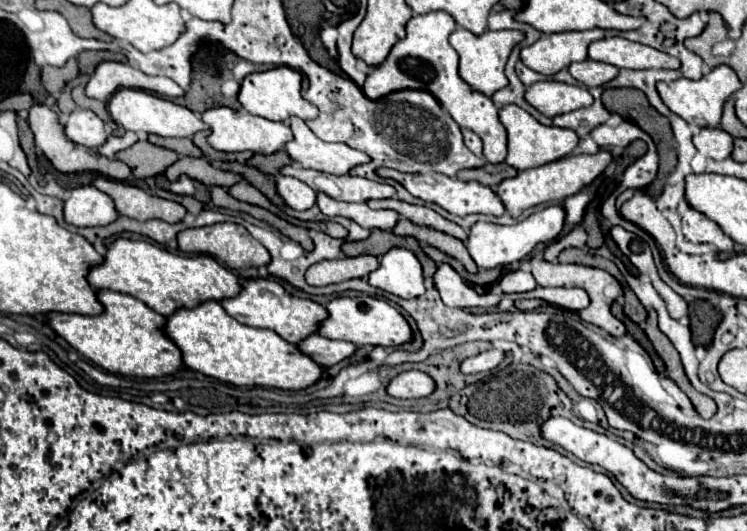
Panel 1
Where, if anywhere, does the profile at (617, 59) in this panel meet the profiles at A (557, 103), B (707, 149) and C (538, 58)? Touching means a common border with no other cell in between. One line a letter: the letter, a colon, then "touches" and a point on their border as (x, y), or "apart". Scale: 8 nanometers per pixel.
A: apart
B: apart
C: touches (591, 43)

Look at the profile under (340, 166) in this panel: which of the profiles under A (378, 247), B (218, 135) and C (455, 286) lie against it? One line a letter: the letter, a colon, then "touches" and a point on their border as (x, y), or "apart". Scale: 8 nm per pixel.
A: apart
B: touches (292, 133)
C: apart

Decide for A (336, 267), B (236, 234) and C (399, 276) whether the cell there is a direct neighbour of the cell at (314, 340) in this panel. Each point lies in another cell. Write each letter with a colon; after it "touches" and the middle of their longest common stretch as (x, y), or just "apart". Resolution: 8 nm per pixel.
A: apart
B: apart
C: apart

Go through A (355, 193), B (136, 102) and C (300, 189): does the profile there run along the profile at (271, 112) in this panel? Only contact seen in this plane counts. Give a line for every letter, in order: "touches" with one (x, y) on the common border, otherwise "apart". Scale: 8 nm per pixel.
A: apart
B: apart
C: apart

